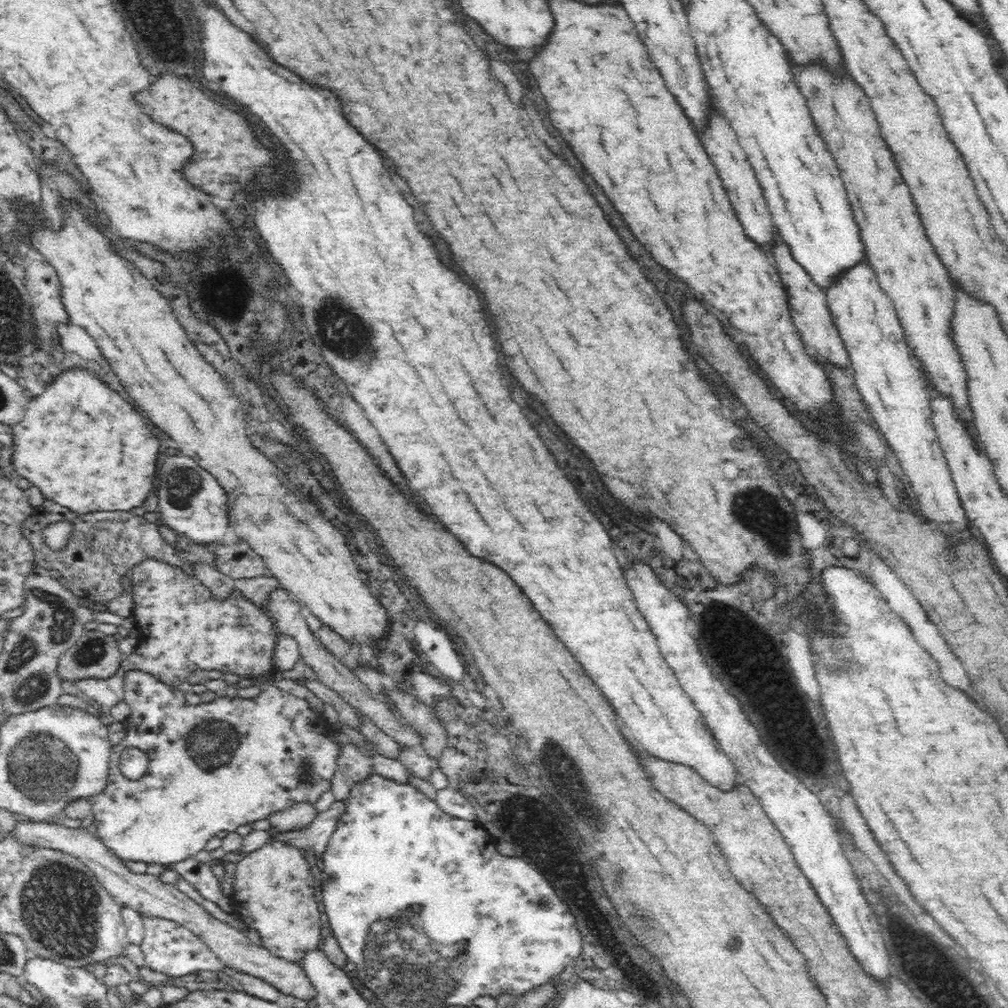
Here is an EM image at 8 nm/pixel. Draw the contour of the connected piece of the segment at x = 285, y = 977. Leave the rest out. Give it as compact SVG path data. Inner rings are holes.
M16 821L16 824L6 830L6 836L22 846L46 848L50 851L59 851L82 862L98 877L100 884L119 903L136 909L140 914L158 915L168 921L174 921L201 936L203 941L212 949L212 952L228 968L236 972L248 973L261 978L271 984L280 993L309 1001L316 996L316 989L312 986L306 971L300 964L290 964L272 956L267 948L258 946L244 934L243 931L221 922L209 914L202 905L195 902L188 894L184 894L176 885L161 882L156 875L132 873L122 865L114 855L106 851L106 847L97 839L92 830L71 829L61 825L61 822L44 823L38 821Z

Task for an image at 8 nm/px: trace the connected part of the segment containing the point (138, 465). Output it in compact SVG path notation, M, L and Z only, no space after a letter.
M88 372L64 374L56 384L54 379L38 402L24 411L22 420L11 425L12 464L17 476L42 492L47 502L57 504L76 516L96 512L132 512L144 504L154 486L154 464L160 440L146 426L144 418L106 388Z

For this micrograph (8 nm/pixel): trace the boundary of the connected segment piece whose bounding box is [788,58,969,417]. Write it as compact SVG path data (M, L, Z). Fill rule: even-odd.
M788 58L788 65L791 70L793 80L804 95L809 108L809 113L816 124L816 130L823 142L833 156L839 175L843 178L847 199L849 200L853 217L857 222L860 241L863 245L865 260L870 262L872 270L878 275L878 281L885 288L886 293L894 300L894 306L898 308L902 327L904 327L905 339L910 345L911 353L920 361L920 365L925 366L932 379L936 381L936 388L948 395L952 395L958 413L962 417L962 412L966 412L966 375L962 372L962 363L959 356L955 354L953 344L950 342L950 278L948 270L942 264L934 244L930 242L926 228L920 220L918 208L914 204L912 191L896 162L894 153L889 144L882 137L880 125L876 120L876 114L872 110L870 97L866 91L854 80L850 71L846 70L844 64L840 68L832 68L826 60L818 58L813 61L792 61Z

